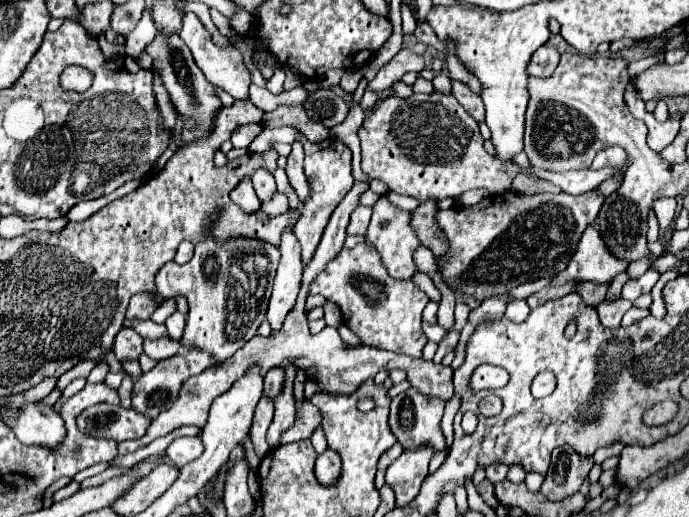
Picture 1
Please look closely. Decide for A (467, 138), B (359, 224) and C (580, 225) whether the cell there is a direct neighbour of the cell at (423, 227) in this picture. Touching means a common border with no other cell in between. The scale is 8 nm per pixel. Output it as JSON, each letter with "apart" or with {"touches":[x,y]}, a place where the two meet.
{"A":{"touches":[429,201]},"B":"apart","C":{"touches":[443,235]}}

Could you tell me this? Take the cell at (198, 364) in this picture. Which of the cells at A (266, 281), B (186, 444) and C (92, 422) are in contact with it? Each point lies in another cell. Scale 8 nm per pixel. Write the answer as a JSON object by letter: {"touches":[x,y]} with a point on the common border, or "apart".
{"A":{"touches":[203,351]},"B":"apart","C":{"touches":[140,413]}}

